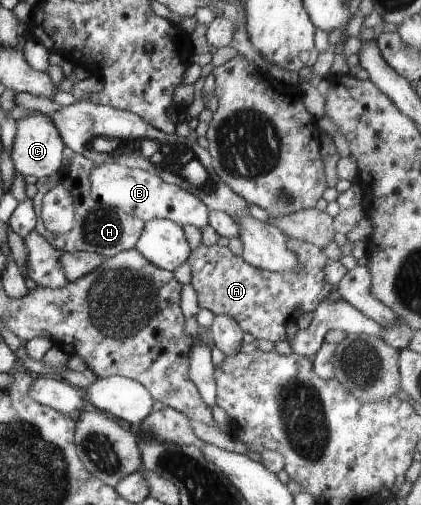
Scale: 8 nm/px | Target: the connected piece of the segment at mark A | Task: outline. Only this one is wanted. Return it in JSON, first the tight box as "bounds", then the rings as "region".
{"bounds":[188,238,334,343],"region":[[[288,238],[288,248],[299,258],[300,267],[297,272],[270,272],[249,265],[242,257],[233,255],[228,247],[218,244],[197,246],[188,257],[192,269],[190,284],[195,288],[200,309],[209,309],[214,315],[225,314],[233,317],[244,332],[249,332],[255,339],[267,339],[271,343],[287,339],[285,328],[287,323],[295,323],[309,310],[316,310],[317,306],[327,298],[334,286],[325,279],[325,265],[329,260],[320,247],[316,245]]]}

